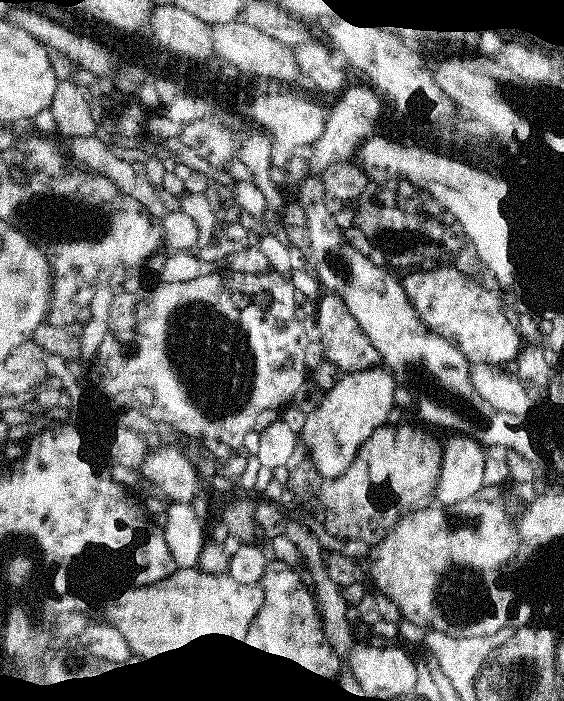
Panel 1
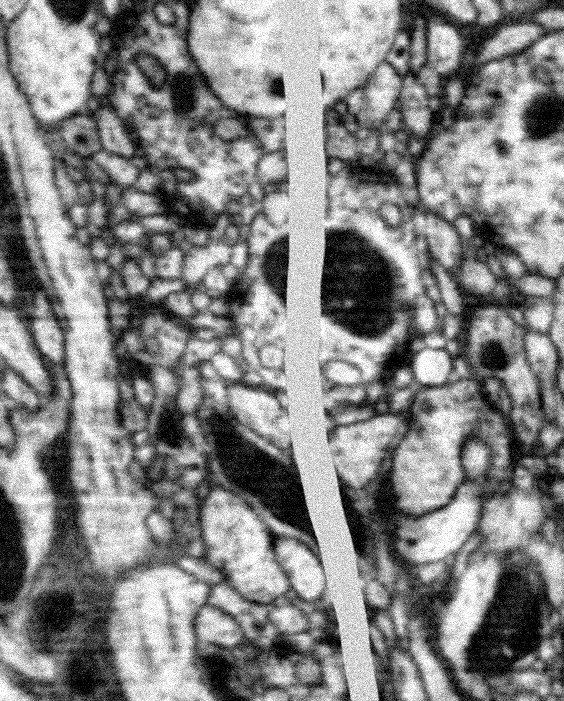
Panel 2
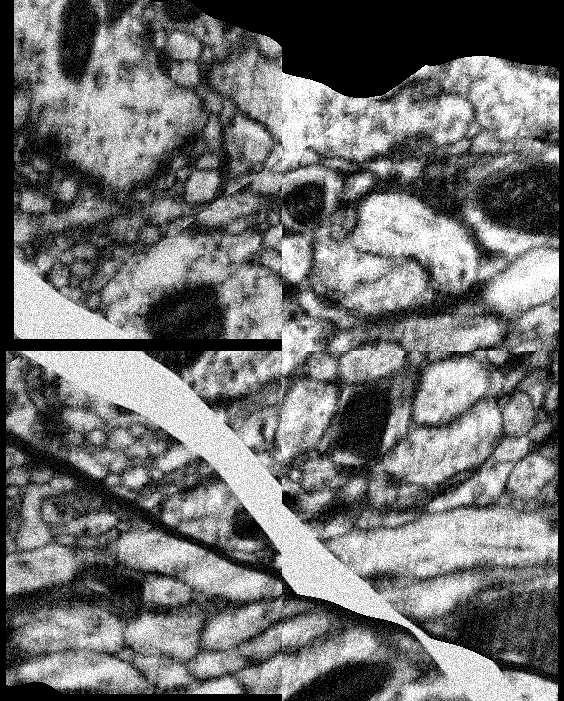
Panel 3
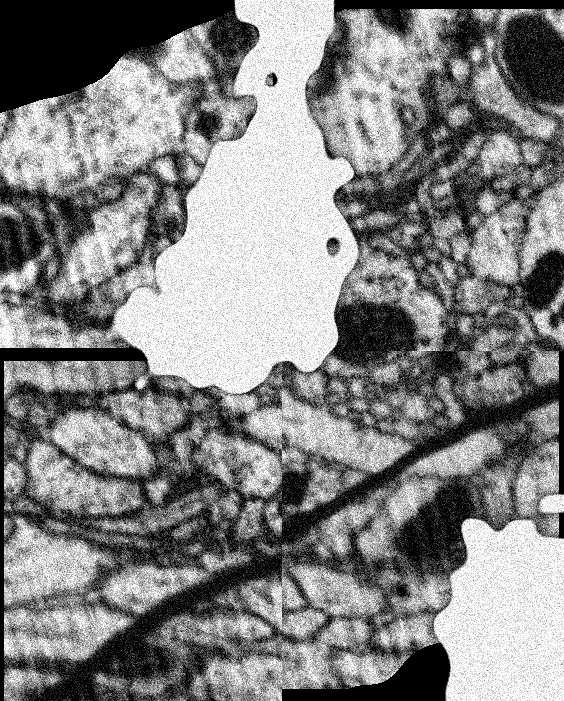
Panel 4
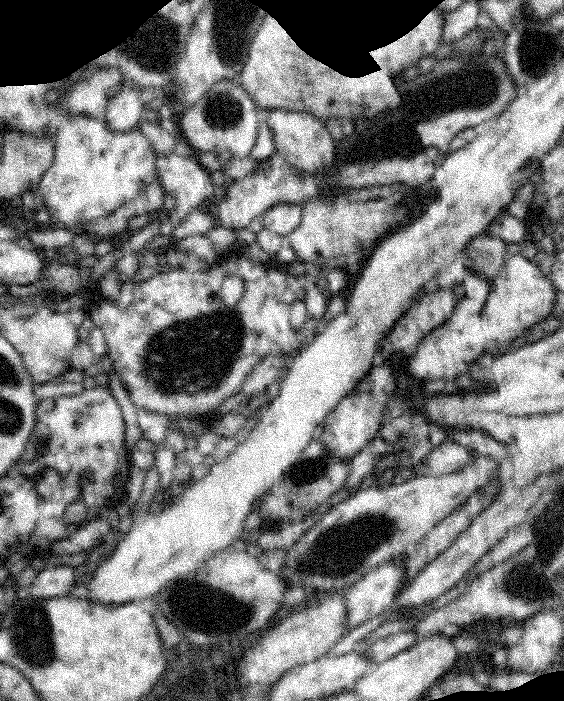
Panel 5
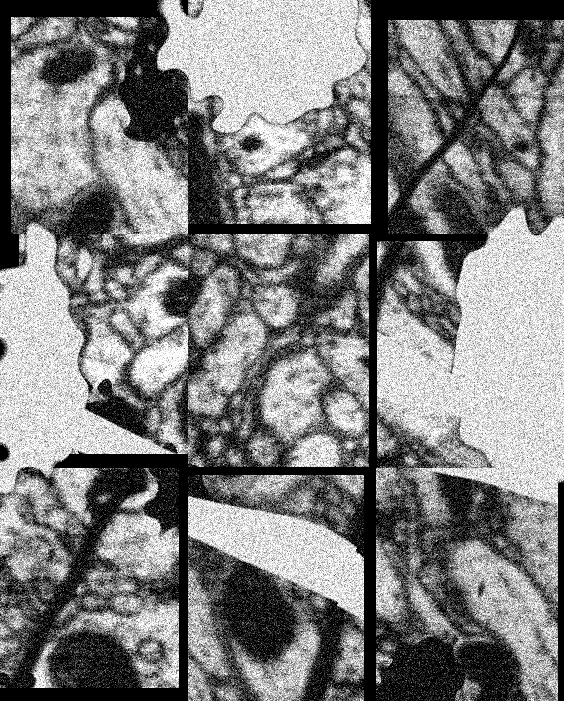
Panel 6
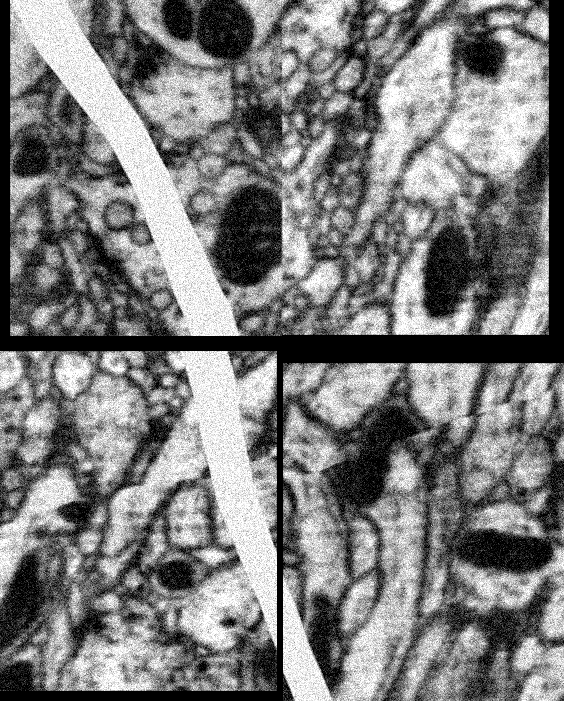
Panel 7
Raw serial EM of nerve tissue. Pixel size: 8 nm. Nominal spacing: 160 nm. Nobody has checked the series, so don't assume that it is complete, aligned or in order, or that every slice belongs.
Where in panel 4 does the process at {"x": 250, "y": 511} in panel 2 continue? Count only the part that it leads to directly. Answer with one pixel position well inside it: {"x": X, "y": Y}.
{"x": 53, "y": 479}

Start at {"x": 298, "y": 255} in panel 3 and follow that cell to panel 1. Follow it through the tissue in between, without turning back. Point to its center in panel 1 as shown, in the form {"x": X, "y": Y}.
{"x": 277, "y": 443}

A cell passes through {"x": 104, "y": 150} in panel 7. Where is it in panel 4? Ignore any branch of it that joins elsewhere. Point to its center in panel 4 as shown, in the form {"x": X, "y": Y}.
{"x": 502, "y": 152}

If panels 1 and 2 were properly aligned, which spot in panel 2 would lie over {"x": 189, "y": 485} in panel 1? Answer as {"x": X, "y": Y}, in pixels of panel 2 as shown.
{"x": 468, "y": 279}

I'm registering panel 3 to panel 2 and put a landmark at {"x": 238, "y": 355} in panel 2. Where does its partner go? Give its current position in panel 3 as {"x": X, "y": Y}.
{"x": 252, "y": 418}

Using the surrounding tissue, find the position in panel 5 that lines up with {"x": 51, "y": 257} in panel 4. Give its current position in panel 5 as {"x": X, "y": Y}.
{"x": 416, "y": 153}

